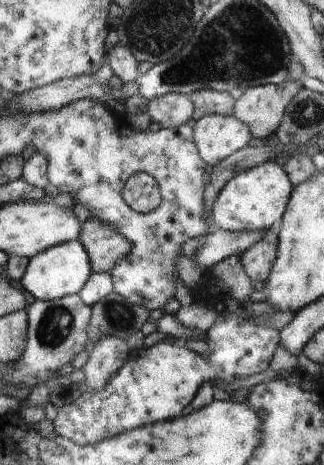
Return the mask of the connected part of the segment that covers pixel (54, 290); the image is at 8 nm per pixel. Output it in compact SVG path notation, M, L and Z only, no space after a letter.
M75 239L35 256L30 261L25 279L20 285L29 292L33 299L56 300L80 294L86 288L94 272L94 265L86 245L80 239Z

